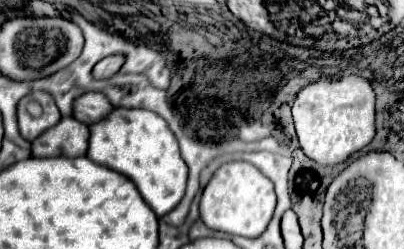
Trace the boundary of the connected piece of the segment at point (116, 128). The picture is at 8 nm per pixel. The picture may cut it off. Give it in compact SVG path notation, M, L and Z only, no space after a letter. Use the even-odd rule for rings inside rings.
M114 107L114 111L104 121L98 121L88 129L90 139L86 155L92 161L132 179L142 199L154 209L158 217L164 217L180 203L186 189L188 167L180 157L178 139L160 115L144 109Z

